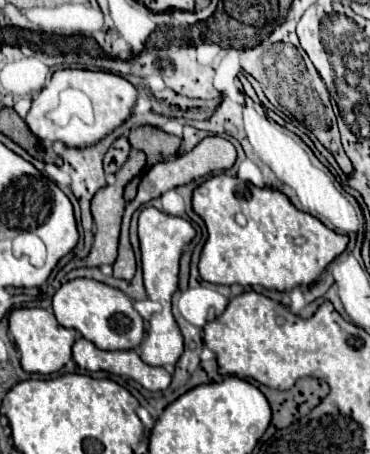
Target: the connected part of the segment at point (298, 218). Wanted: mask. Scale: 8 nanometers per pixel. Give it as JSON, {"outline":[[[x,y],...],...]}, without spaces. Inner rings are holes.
{"outline":[[[226,173],[204,181],[194,191],[192,207],[208,227],[208,241],[198,269],[204,281],[218,285],[238,283],[242,287],[262,285],[266,289],[290,291],[296,285],[314,283],[348,245],[346,235],[338,235],[316,217],[298,211],[284,193],[270,187],[254,187]],[[236,213],[246,215],[248,223],[238,225]],[[296,237],[304,237],[304,243],[296,245]]]}

